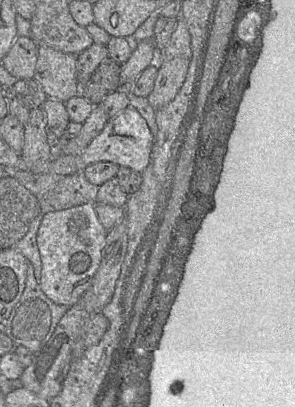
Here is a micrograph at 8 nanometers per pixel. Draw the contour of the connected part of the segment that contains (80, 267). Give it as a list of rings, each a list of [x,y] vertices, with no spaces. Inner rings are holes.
[[[85,203],[43,215],[36,237],[41,260],[38,283],[52,302],[70,307],[80,299],[99,267],[106,235],[107,230],[98,219],[95,203]]]

